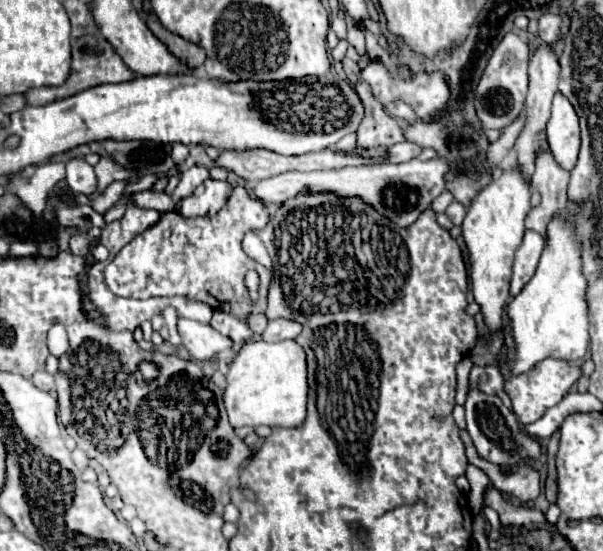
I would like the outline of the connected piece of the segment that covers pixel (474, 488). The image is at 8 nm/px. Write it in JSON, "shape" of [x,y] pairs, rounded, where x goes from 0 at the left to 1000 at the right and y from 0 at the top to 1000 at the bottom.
{"shape":[[[776,846],[773,868],[779,875],[779,922],[783,922],[786,933],[793,933],[793,929],[799,929],[799,918],[803,918],[803,889],[813,878],[813,871],[789,846]]]}

